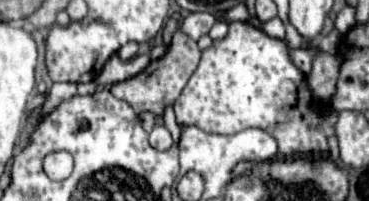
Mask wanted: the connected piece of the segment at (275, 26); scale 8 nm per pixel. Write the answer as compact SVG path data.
M275 17L275 19L267 21L267 23L263 23L261 29L263 29L267 35L271 35L271 37L285 39L285 23L283 23L279 17Z

